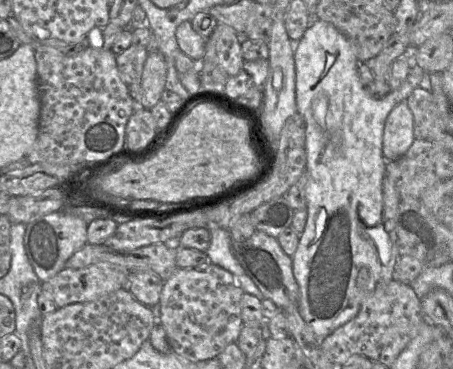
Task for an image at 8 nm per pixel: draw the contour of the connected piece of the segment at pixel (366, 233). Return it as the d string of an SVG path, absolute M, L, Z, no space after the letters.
M318 19L311 21L304 36L294 46L293 56L297 115L305 122L308 217L292 256L292 270L299 287L299 313L320 347L323 339L359 313L363 302L380 282L382 264L374 244L379 238L386 242L382 225L384 124L391 110L406 101L429 74L415 66L399 89L391 91L382 100L375 100L360 83L359 60L351 41L332 24Z

